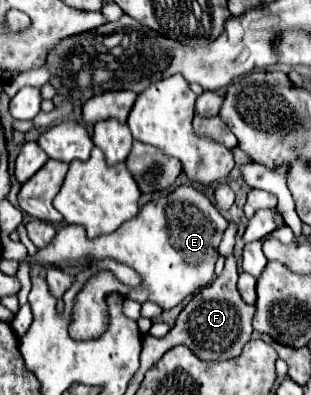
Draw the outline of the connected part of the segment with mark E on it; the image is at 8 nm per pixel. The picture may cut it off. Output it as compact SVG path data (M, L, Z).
M182 185L182 187L176 187L172 193L162 195L162 197L146 203L134 219L130 219L128 223L122 223L112 235L102 235L102 237L96 237L96 239L88 239L84 227L64 225L54 235L52 243L46 249L38 251L36 261L60 265L64 261L78 261L82 257L88 257L92 263L110 257L118 263L130 265L142 277L142 285L138 289L130 289L128 295L126 295L128 299L134 299L134 301L140 301L140 303L154 301L162 309L170 309L170 307L178 305L180 301L184 301L186 297L194 295L198 289L206 287L214 279L214 265L218 261L218 245L222 241L224 231L226 231L226 219L216 211L212 201L204 193L200 193L198 189L194 189L190 185Z

